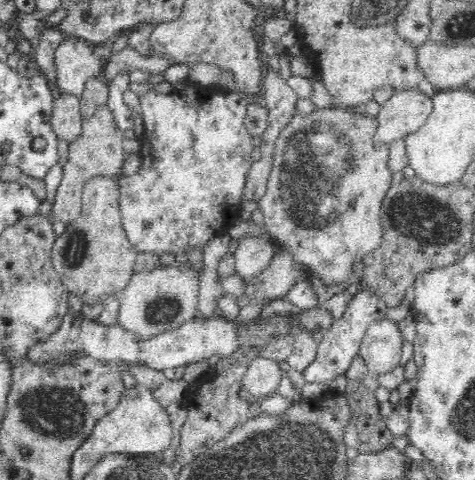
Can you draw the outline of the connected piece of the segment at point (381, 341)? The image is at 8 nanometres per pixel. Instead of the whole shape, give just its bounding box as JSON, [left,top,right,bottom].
[358,317,402,372]

